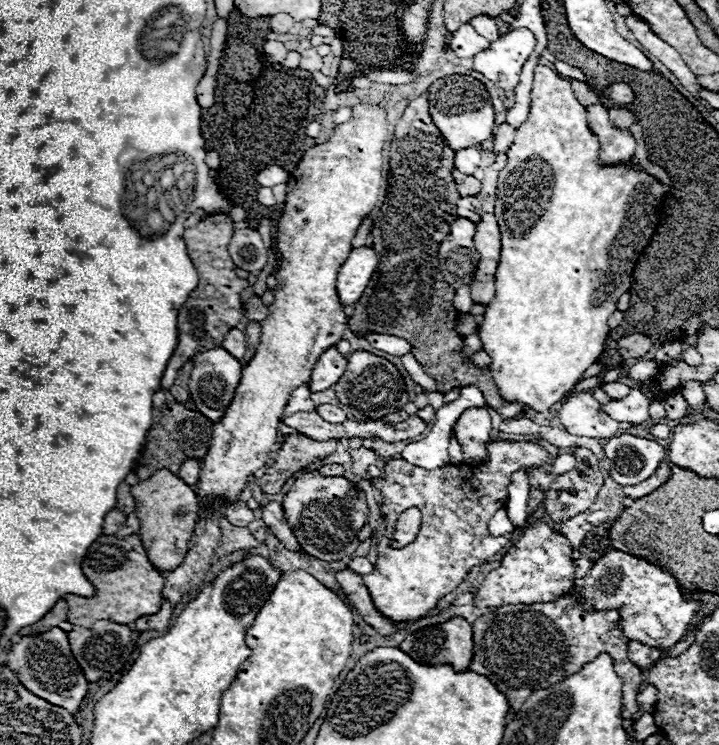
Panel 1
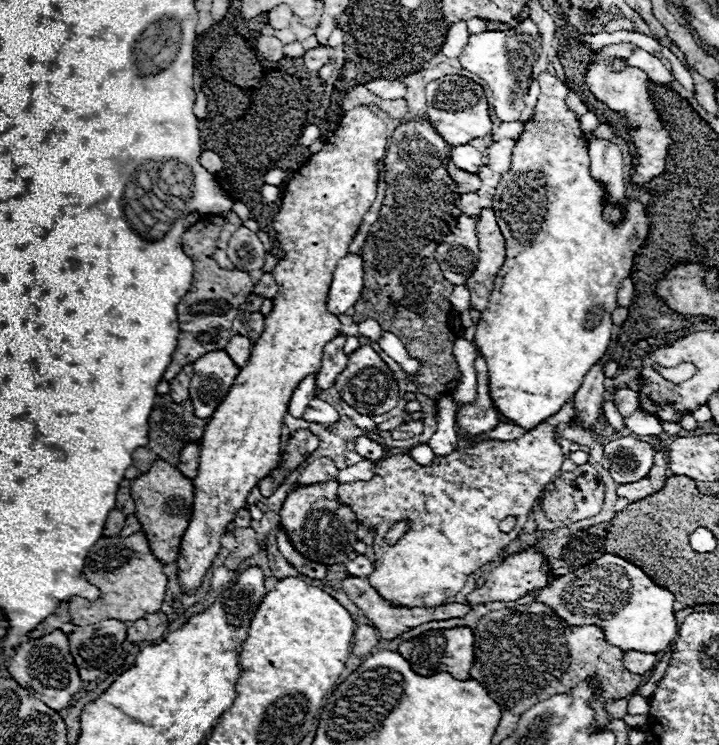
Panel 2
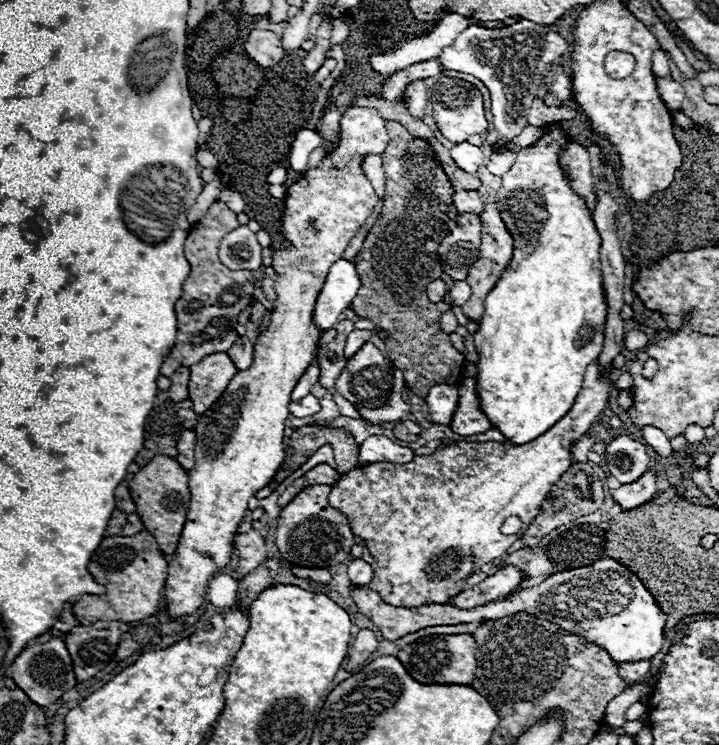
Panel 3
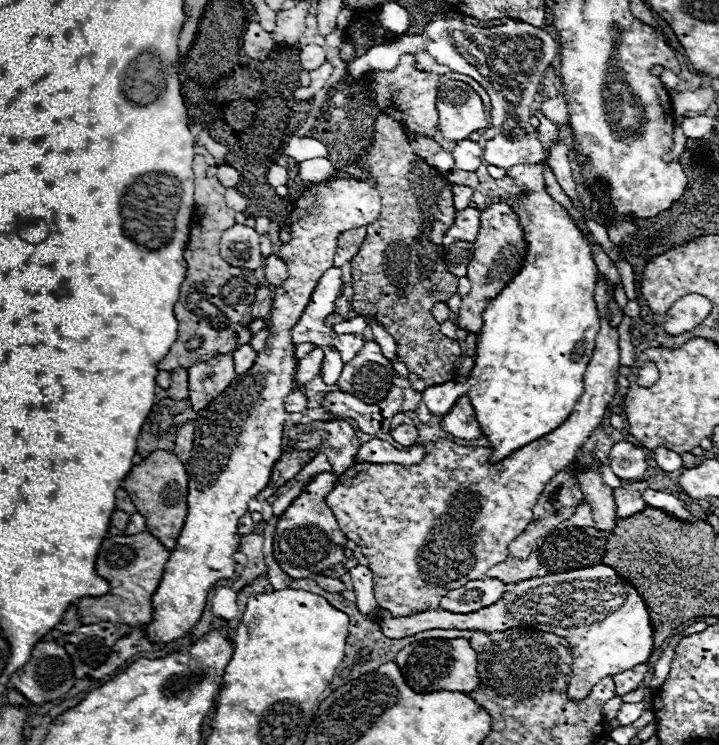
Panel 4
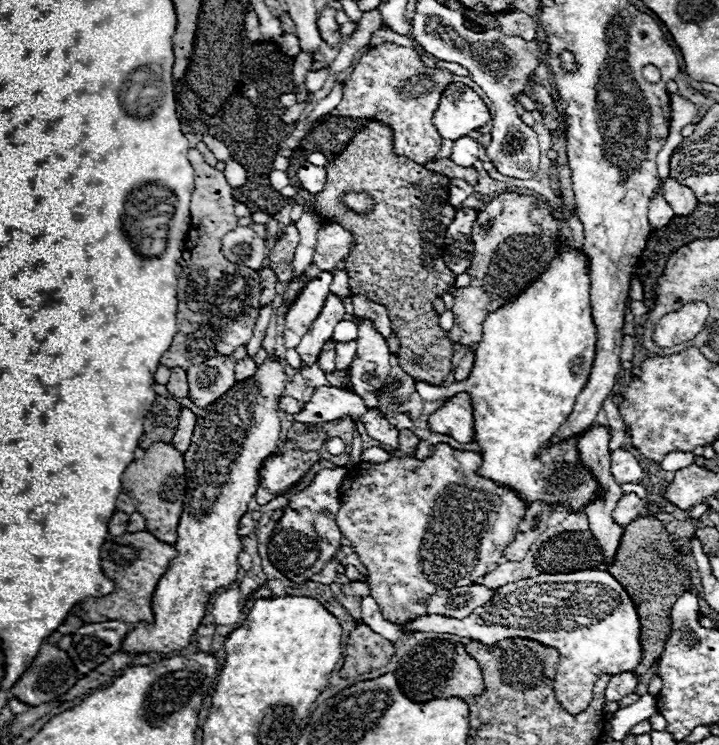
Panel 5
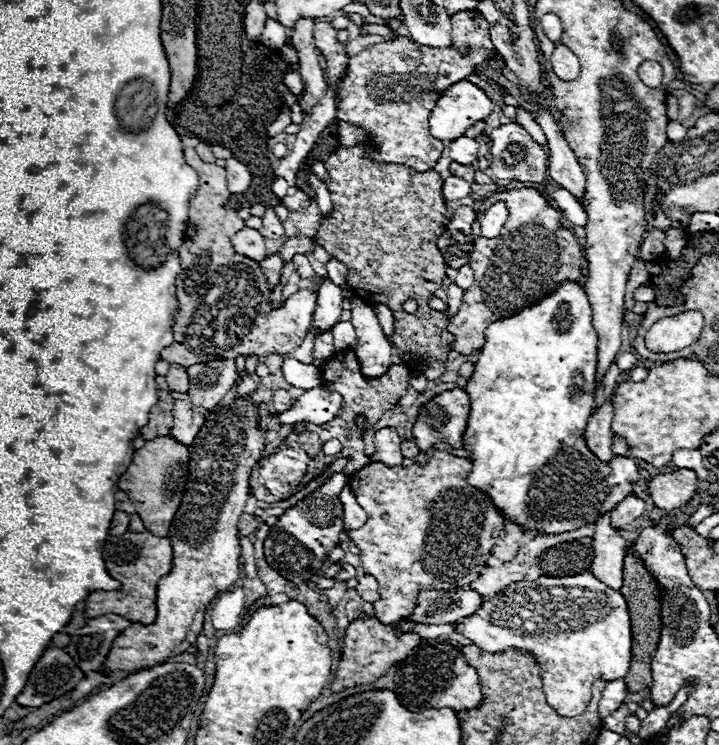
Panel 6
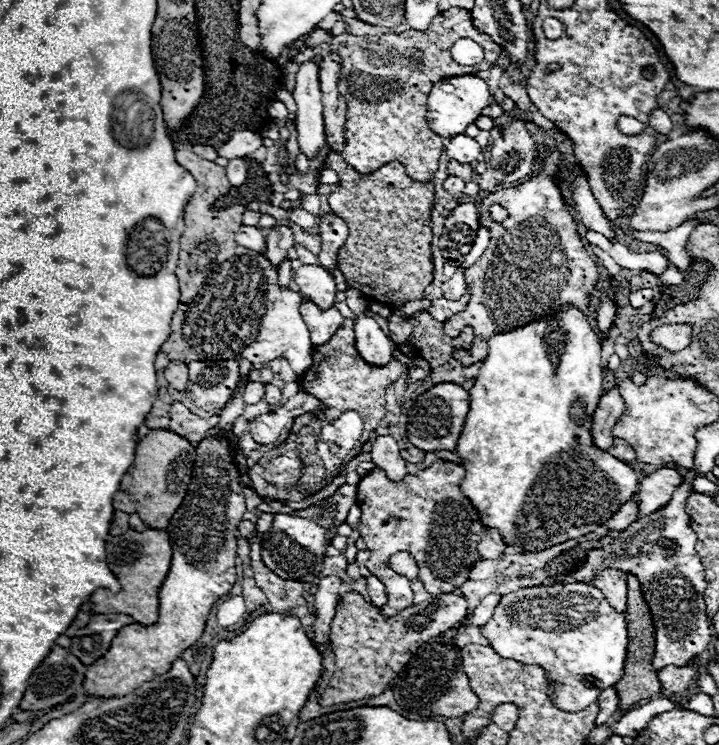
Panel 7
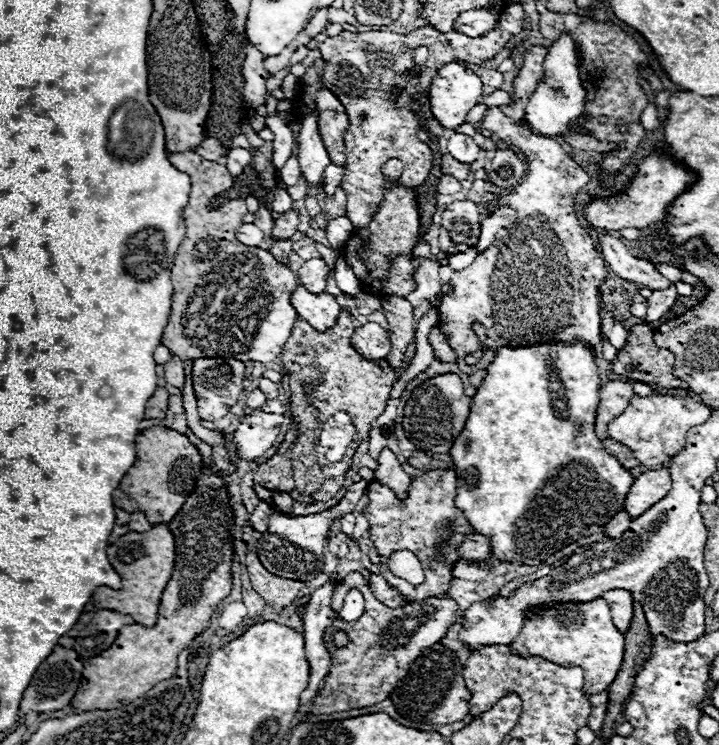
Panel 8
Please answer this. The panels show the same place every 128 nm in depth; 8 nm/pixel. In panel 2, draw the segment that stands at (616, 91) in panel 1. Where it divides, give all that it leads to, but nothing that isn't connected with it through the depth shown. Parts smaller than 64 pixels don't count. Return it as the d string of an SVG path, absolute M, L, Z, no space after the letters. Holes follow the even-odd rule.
M614 44L614 46L606 46L598 52L598 56L594 58L594 64L590 66L590 70L586 72L586 86L588 90L600 100L604 102L610 110L620 112L628 118L628 126L630 126L630 136L638 148L638 160L632 172L632 182L638 186L644 186L648 180L652 180L654 176L660 176L664 172L664 162L666 162L666 152L670 146L670 136L664 130L664 126L660 124L656 110L652 106L650 94L648 94L648 76L632 66L622 68L620 72L612 70L612 60L614 58L628 58L628 54L634 50L636 46L632 44Z

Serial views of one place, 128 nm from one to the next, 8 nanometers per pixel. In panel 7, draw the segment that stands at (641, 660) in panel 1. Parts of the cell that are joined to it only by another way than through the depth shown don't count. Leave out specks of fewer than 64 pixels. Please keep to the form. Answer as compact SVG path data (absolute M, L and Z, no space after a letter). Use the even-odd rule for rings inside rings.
M610 686L610 688L606 688L606 690L600 692L598 706L600 706L600 712L596 716L596 726L606 724L610 720L610 716L618 710L618 694L616 694L614 686Z

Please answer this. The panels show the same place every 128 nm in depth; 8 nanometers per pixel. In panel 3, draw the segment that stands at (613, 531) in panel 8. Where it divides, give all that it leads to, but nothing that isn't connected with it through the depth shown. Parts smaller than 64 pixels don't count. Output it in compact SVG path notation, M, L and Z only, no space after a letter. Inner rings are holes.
M648 470L636 482L622 484L620 488L612 490L614 500L622 506L622 510L632 510L634 506L648 502L654 494L656 494L656 474L652 470Z

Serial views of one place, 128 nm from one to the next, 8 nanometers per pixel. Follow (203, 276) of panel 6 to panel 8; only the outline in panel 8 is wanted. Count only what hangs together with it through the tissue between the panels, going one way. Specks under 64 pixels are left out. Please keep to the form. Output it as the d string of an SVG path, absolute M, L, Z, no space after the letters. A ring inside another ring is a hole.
M192 150L170 152L168 158L172 166L190 174L192 192L182 214L186 236L174 256L174 306L162 344L184 362L194 358L236 358L240 362L252 360L268 364L282 354L298 320L290 304L298 280L294 280L294 274L276 262L268 250L250 248L236 240L234 232L242 226L242 218L248 212L246 208L236 208L234 214L214 214L220 210L208 210L210 200L234 184L226 166L204 160ZM232 218L236 218L236 222L228 222ZM208 272L216 272L222 278L202 278Z

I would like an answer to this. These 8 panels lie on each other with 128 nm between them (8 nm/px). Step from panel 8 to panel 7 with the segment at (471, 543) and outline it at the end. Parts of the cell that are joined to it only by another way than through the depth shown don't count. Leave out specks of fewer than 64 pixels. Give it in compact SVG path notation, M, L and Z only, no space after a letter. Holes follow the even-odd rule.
M490 528L484 534L484 540L480 542L480 556L486 560L500 560L504 556L504 550L506 550L506 542L502 534L496 528Z

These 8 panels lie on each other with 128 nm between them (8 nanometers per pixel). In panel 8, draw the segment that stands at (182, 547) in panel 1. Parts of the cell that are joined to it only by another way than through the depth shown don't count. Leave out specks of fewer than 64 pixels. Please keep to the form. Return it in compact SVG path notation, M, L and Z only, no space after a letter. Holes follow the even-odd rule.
M152 426L136 438L136 462L120 482L120 490L136 500L138 510L144 512L148 522L170 522L194 490L196 478L202 470L202 456L188 436L166 426Z

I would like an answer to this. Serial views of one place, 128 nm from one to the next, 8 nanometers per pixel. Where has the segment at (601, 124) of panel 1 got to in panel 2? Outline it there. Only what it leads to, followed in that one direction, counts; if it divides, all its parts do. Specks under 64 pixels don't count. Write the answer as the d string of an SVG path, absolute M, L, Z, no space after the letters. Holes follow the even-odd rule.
M586 112L586 114L580 118L580 126L582 126L582 130L584 130L586 134L590 134L590 132L594 132L594 130L600 126L600 120L598 120L598 116L596 116L594 112ZM590 138L590 174L598 182L606 184L610 204L620 204L626 200L626 166L620 146L602 140L602 138Z

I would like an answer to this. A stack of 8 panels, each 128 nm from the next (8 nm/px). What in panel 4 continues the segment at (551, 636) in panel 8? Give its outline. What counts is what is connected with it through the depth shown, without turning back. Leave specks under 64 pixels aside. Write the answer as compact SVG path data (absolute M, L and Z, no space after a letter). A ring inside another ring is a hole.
M596 564L512 584L500 602L470 614L458 614L440 608L396 618L384 608L378 608L378 612L378 626L386 638L406 638L432 628L492 632L508 630L510 626L532 626L536 630L548 630L556 636L562 636L574 648L574 674L568 686L568 696L574 700L582 700L588 690L600 682L600 678L644 664L654 648L652 622L644 598L608 564Z

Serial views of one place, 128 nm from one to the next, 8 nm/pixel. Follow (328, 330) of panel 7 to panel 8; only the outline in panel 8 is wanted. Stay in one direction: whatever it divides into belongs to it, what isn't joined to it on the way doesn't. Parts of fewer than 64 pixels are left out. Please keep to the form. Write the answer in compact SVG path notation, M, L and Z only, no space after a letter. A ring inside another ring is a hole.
M298 284L298 288L292 294L292 306L298 312L298 316L304 318L318 332L330 330L340 314L340 304L334 296L326 292L320 296L310 294L302 284Z

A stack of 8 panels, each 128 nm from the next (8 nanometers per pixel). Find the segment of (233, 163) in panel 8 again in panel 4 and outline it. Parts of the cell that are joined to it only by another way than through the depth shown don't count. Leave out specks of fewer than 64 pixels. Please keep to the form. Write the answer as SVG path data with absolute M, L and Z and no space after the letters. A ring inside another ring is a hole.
M226 164L218 166L216 178L218 178L218 182L220 182L222 186L226 186L226 188L234 188L236 184L240 182L240 174L238 174L238 172L236 172L232 166L226 166Z

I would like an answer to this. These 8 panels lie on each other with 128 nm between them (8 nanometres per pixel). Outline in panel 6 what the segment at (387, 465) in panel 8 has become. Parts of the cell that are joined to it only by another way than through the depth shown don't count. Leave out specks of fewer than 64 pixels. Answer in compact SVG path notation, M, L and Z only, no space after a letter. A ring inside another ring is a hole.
M380 428L374 434L376 452L370 456L370 460L384 462L390 466L400 466L402 458L404 458L400 452L400 444L402 444L402 438L398 436L398 432L394 428Z

